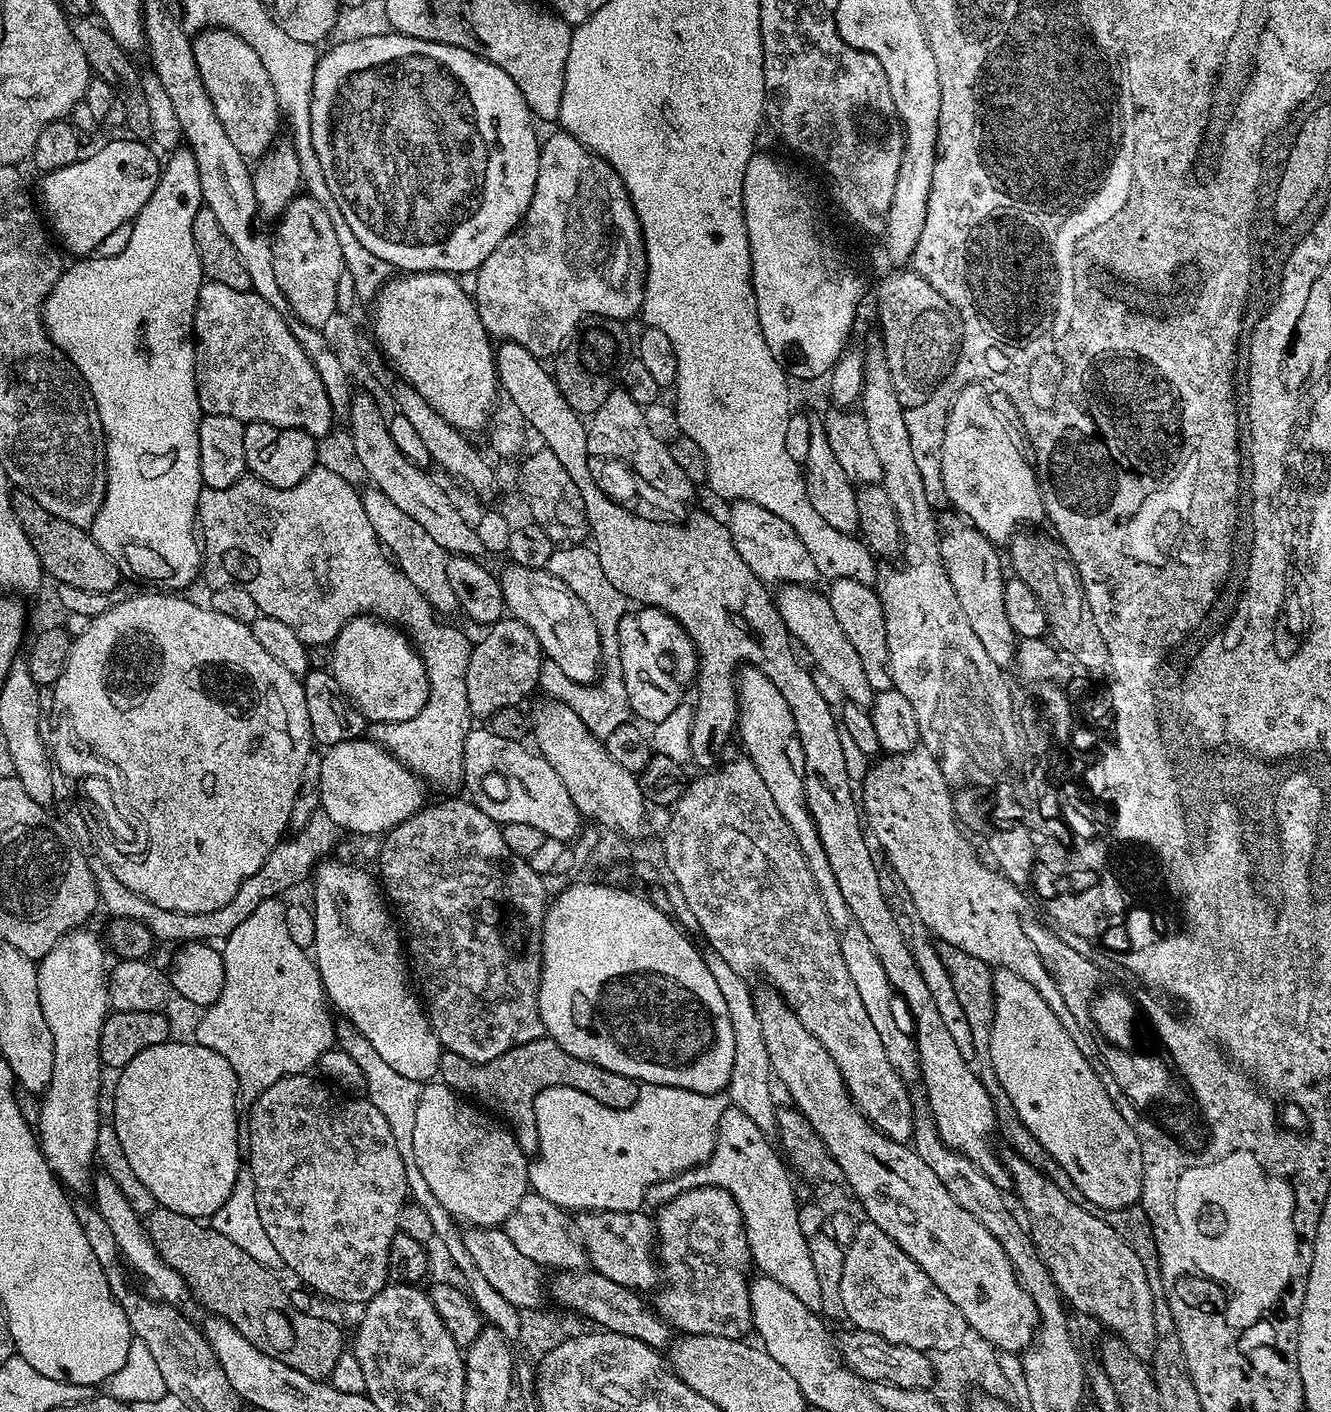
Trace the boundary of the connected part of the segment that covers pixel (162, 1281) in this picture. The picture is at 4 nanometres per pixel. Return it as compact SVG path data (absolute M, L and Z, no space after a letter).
M105 1174L97 1175L90 1192L91 1195L96 1195L94 1203L98 1214L102 1214L102 1218L106 1218L106 1223L110 1225L120 1256L130 1269L131 1275L142 1285L144 1295L160 1301L161 1304L179 1305L181 1303L179 1300L189 1295L188 1285L158 1254L154 1242L148 1237L148 1230L141 1213L136 1212L134 1206L130 1206L130 1202L126 1202L126 1196L122 1194L122 1190L118 1190L114 1178Z

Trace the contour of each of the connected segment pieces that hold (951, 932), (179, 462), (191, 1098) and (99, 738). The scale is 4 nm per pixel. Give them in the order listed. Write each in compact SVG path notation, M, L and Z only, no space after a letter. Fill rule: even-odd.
M872 820L867 827L870 829L871 839L880 843L901 886L908 891L912 908L916 911L915 917L926 925L937 941L945 940L948 943L939 945L942 964L950 973L950 983L953 984L958 1002L966 1014L966 1022L970 1022L970 1034L974 1038L976 1060L979 1061L978 1075L982 1086L986 1086L986 1094L990 1094L990 1102L994 1102L996 1126L1001 1133L1004 1131L1007 1147L1034 1165L1046 1178L1050 1178L1050 1182L1054 1182L1054 1186L1058 1186L1058 1190L1062 1190L1062 1194L1066 1194L1070 1202L1084 1204L1082 1190L1078 1190L1078 1186L1070 1182L1070 1174L1066 1174L1066 1170L1062 1170L1062 1166L1058 1166L1058 1162L1050 1158L1048 1151L1042 1150L1038 1138L1034 1138L1034 1134L1030 1134L1030 1130L1026 1130L1026 1126L1018 1118L1014 1102L1010 1102L1010 1094L1002 1090L1002 1082L998 1082L998 1074L994 1074L990 1062L990 1034L996 1000L992 996L993 969L988 968L988 964L1026 978L1026 982L1030 982L1030 986L1034 986L1034 990L1042 994L1056 1016L1068 1016L1066 1002L1062 1002L1062 994L1055 980L1046 970L1042 958L1038 958L1038 950L1034 950L1030 938L1026 938L1024 920L1020 916L1020 907L1024 904L1024 896L1020 893L1023 892L1021 885L1010 882L999 871L988 866L980 870L971 869L969 873L961 872L950 854L924 837L924 827L920 823Z
M179 146L172 152L169 160L162 164L160 181L150 194L146 206L132 221L130 242L126 242L126 250L113 256L93 255L91 258L80 258L72 265L65 267L60 273L58 282L50 290L44 300L44 328L58 350L62 350L72 365L80 371L82 378L88 384L90 394L94 394L94 402L98 406L100 421L104 427L104 461L108 467L104 501L98 514L92 519L91 534L94 542L102 546L102 550L122 569L140 580L153 580L153 585L163 586L168 590L184 590L187 584L192 584L202 572L202 544L198 539L198 521L196 507L200 497L200 451L198 450L198 430L200 429L200 403L196 393L196 342L192 327L194 314L198 306L200 288L206 283L202 270L202 262L198 262L198 250L194 250L194 214L202 207L202 186L198 182L198 164L194 162L194 154L187 146Z
M169 1042L150 1046L150 1050L142 1050L138 1058L134 1058L129 1064L119 1069L116 1080L116 1093L112 1096L112 1117L110 1123L114 1131L118 1134L118 1142L122 1142L122 1150L126 1154L130 1167L134 1169L135 1176L142 1181L142 1186L154 1194L157 1205L166 1210L174 1210L178 1214L186 1214L197 1218L210 1218L230 1198L230 1190L234 1190L234 1182L238 1178L238 1170L242 1167L242 1157L238 1150L238 1122L242 1119L241 1113L236 1113L238 1105L238 1093L240 1087L236 1081L234 1070L222 1054L210 1050L206 1046L198 1043L179 1044Z
M152 591L156 592L140 592L128 601L115 602L104 613L91 617L80 637L77 635L73 639L70 658L66 658L66 666L55 684L60 688L60 704L72 712L72 724L76 724L79 736L87 740L87 745L97 747L108 761L119 765L118 771L127 776L128 792L136 792L136 808L145 812L148 832L152 832L152 852L148 852L148 860L144 860L144 864L116 868L114 878L118 878L122 886L134 890L134 894L142 894L142 898L154 906L162 906L162 910L202 914L226 906L246 880L258 874L266 858L270 858L272 851L285 839L289 831L290 810L294 810L294 798L298 798L302 782L302 770L306 766L306 758L314 752L310 714L306 714L306 694L301 677L290 674L286 666L281 666L271 654L266 654L254 639L249 625L238 622L238 618L218 614L210 606L204 605L203 608L187 600L184 594Z

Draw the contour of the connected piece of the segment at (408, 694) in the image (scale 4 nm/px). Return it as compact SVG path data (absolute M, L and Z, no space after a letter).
M367 614L356 616L346 622L346 626L342 626L330 651L331 674L362 713L365 721L391 726L414 718L422 710L422 706L426 706L426 666L409 637L396 624Z

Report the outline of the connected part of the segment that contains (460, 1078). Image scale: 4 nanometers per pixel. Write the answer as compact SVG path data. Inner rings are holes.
M550 1038L514 1046L514 1050L506 1050L506 1054L498 1054L498 1058L490 1058L490 1062L485 1064L470 1062L462 1058L462 1054L441 1051L438 1080L439 1083L445 1084L469 1101L483 1106L489 1113L499 1117L512 1129L512 1136L529 1158L535 1157L538 1151L536 1099L538 1094L542 1094L542 1090L547 1088L582 1090L582 1094L590 1094L590 1098L602 1102L607 1108L634 1106L641 1090L641 1085L635 1080L626 1078L626 1074L614 1074L614 1070L606 1070L582 1058L574 1058L574 1054L566 1054L566 1050L562 1050L562 1046L558 1046L558 1042Z

